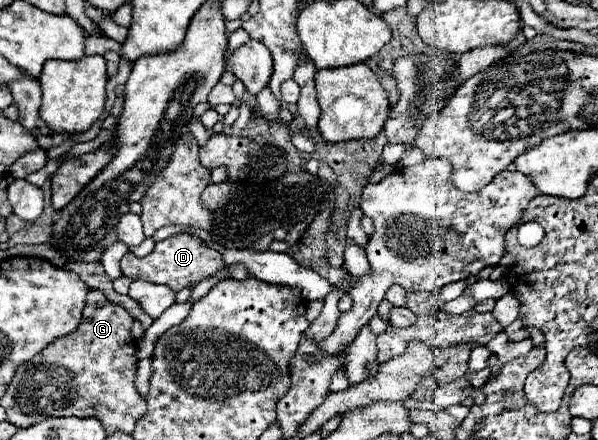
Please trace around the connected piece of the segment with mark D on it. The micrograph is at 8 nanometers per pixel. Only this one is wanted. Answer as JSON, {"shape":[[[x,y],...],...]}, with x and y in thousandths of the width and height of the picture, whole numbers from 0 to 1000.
{"shape":[[[301,527],[301,532],[291,532],[278,545],[271,545],[271,550],[261,550],[258,568],[241,586],[231,586],[227,577],[214,573],[214,577],[207,577],[201,600],[204,600],[204,623],[211,632],[234,632],[234,636],[244,636],[254,645],[278,645],[294,664],[304,659],[308,650],[314,650],[318,641],[331,645],[334,636],[341,636],[341,632],[355,627],[358,618],[365,618],[368,609],[375,609],[368,573],[344,559],[321,527]]]}

